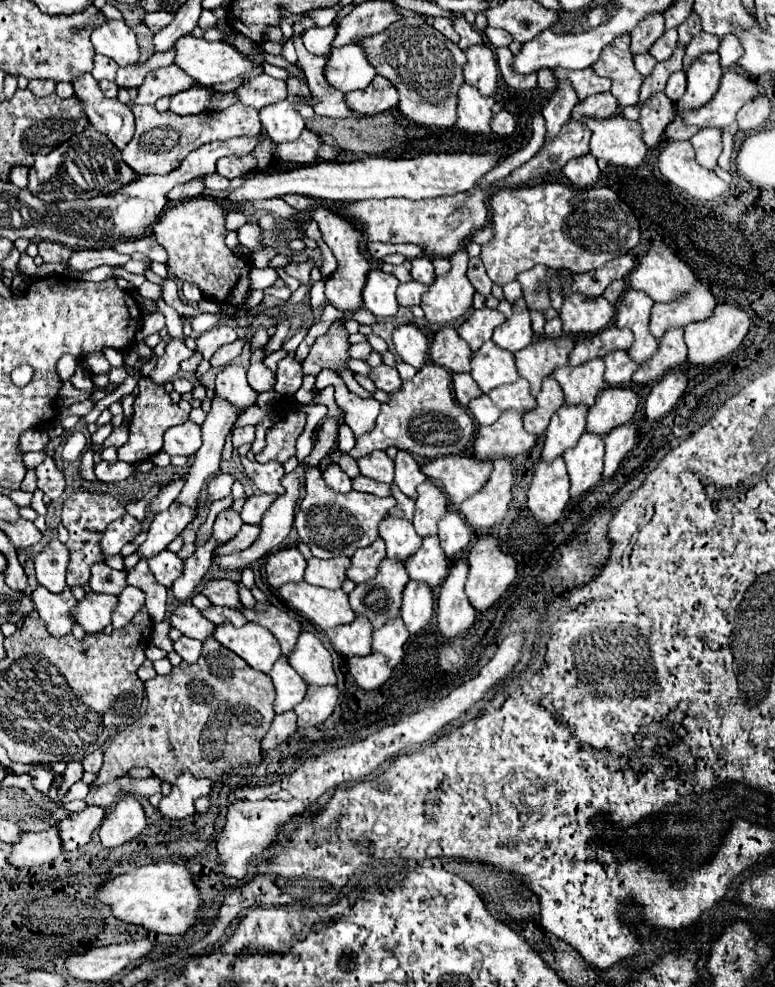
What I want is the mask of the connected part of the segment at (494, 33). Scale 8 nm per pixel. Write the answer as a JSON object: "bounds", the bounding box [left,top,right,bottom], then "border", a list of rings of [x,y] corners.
{"bounds":[485,26,513,46],"border":[[[487,26],[487,30],[485,30],[485,36],[489,38],[489,42],[493,44],[493,46],[509,46],[511,42],[513,42],[513,38],[507,34],[507,32],[503,32],[501,28],[491,28],[491,26]]]}

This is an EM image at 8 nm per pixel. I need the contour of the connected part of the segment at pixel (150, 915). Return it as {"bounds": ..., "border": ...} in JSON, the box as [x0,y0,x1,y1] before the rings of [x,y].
{"bounds":[97,864,203,934],"border":[[[151,864],[151,866],[141,866],[133,872],[121,874],[113,880],[109,880],[99,892],[97,892],[97,900],[101,900],[103,904],[109,904],[113,914],[129,924],[139,924],[151,932],[157,934],[187,934],[195,922],[197,922],[197,912],[203,908],[203,898],[201,898],[201,890],[195,886],[193,882],[193,874],[179,864]]]}

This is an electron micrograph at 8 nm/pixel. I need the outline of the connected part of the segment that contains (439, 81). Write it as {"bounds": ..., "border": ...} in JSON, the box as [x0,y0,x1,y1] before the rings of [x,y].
{"bounds":[359,18,465,128],"border":[[[401,18],[387,30],[369,36],[359,46],[365,48],[377,74],[391,80],[399,92],[399,110],[415,124],[453,128],[457,122],[457,94],[465,84],[465,52],[447,40],[429,22],[419,18]]]}

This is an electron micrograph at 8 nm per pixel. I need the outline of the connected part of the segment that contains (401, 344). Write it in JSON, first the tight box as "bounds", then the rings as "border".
{"bounds":[393,324,429,370],"border":[[[413,324],[399,326],[393,332],[393,344],[403,362],[411,364],[417,370],[425,366],[429,356],[429,342],[427,342],[427,336],[417,326]]]}

